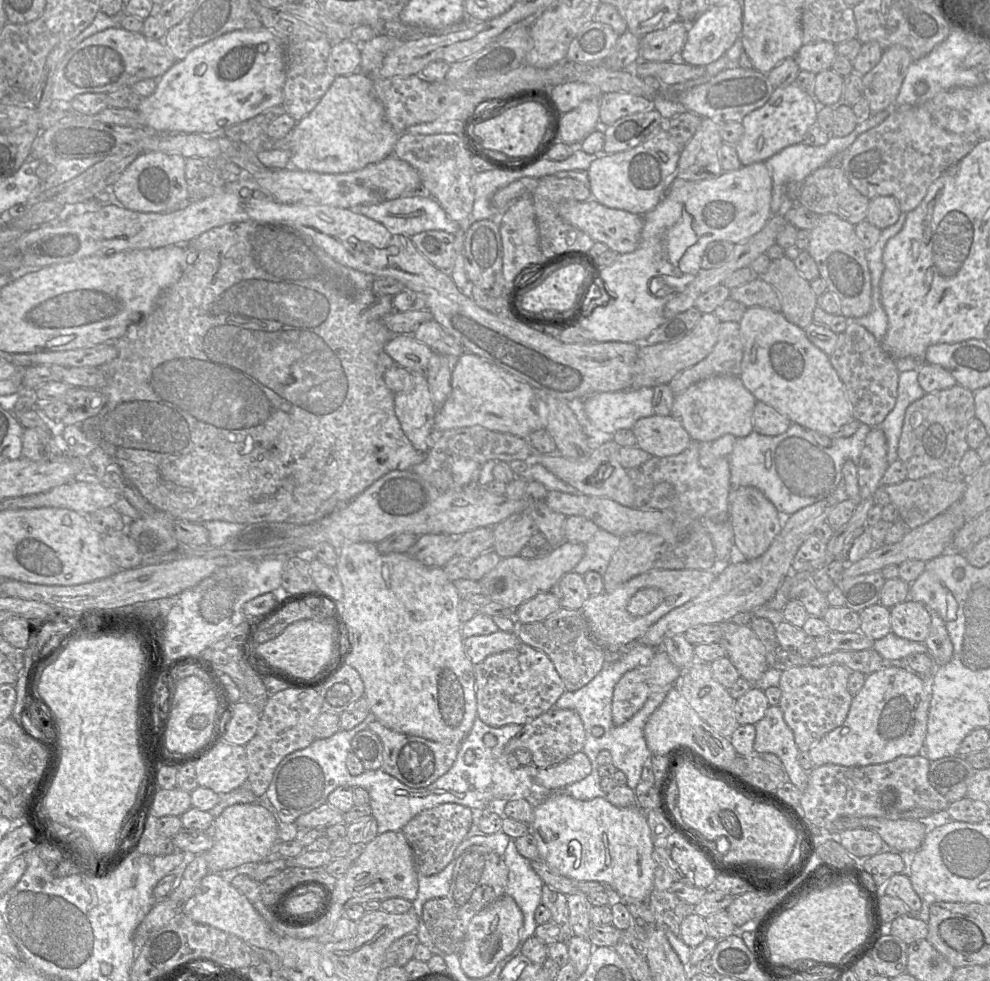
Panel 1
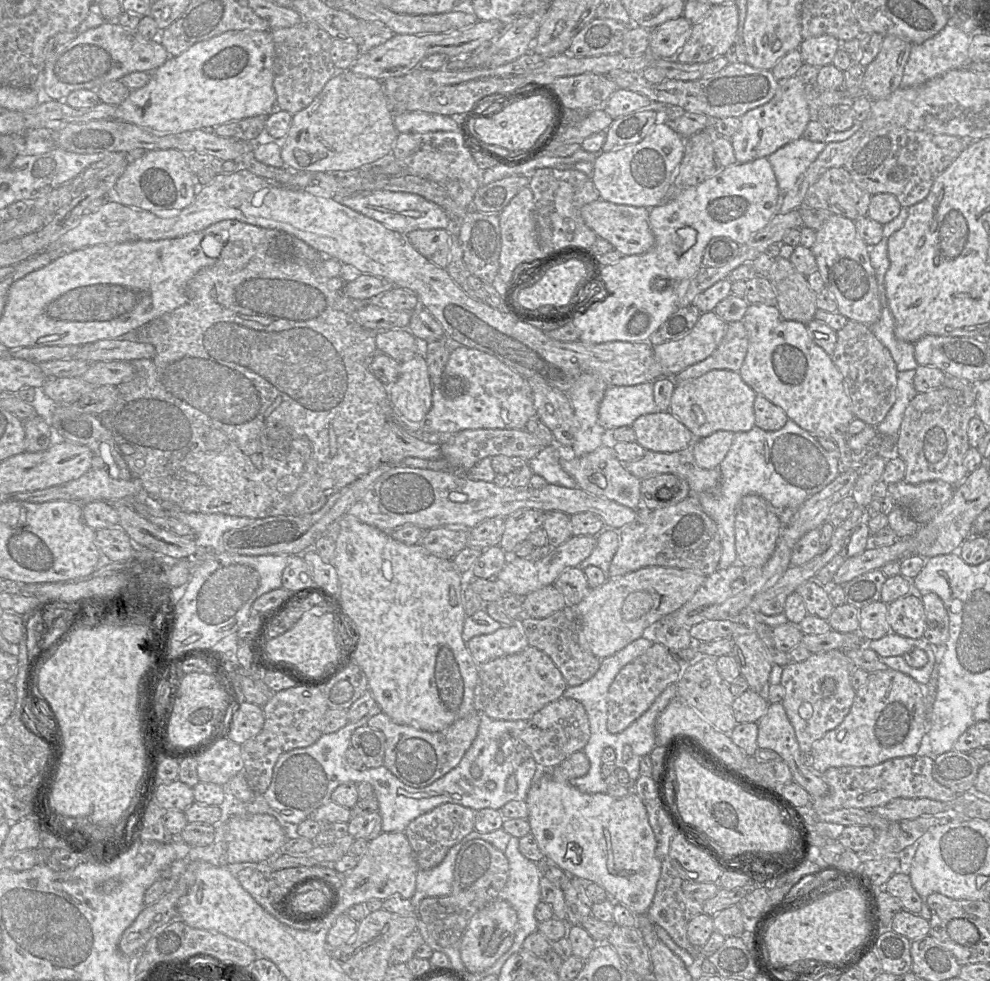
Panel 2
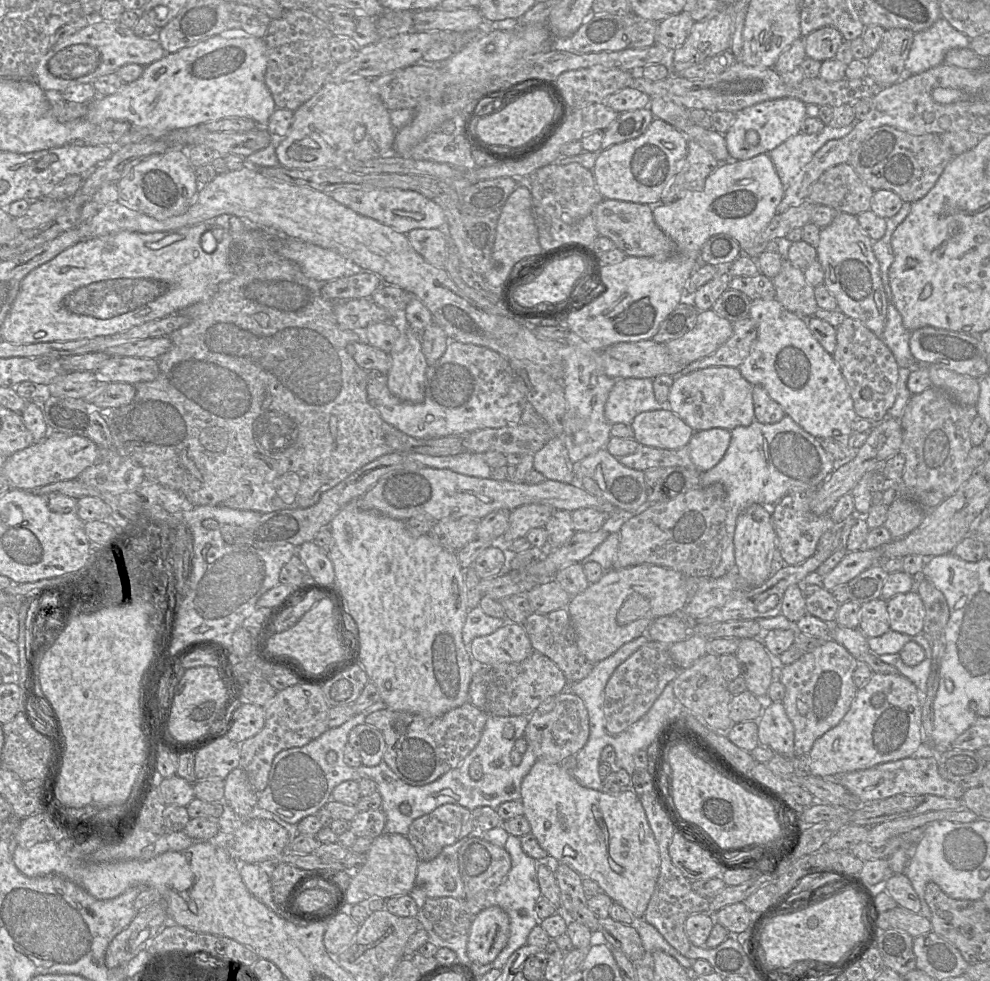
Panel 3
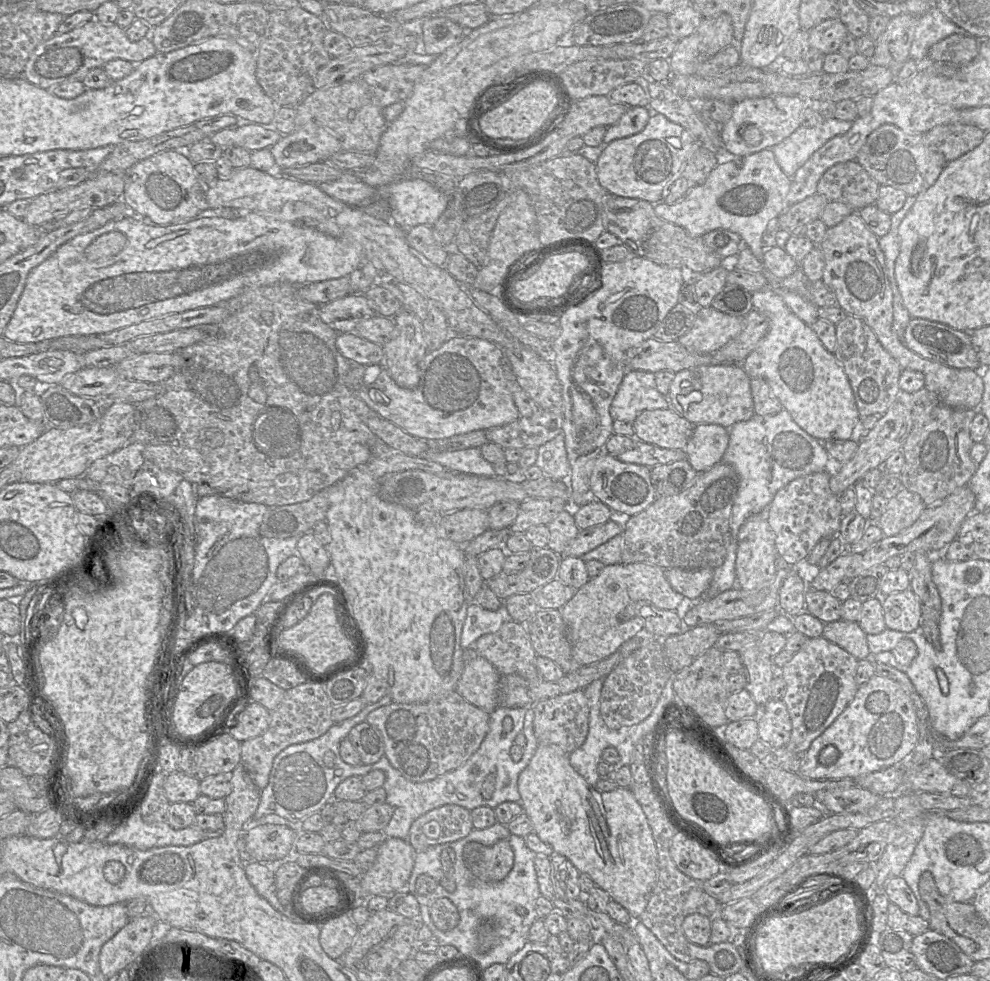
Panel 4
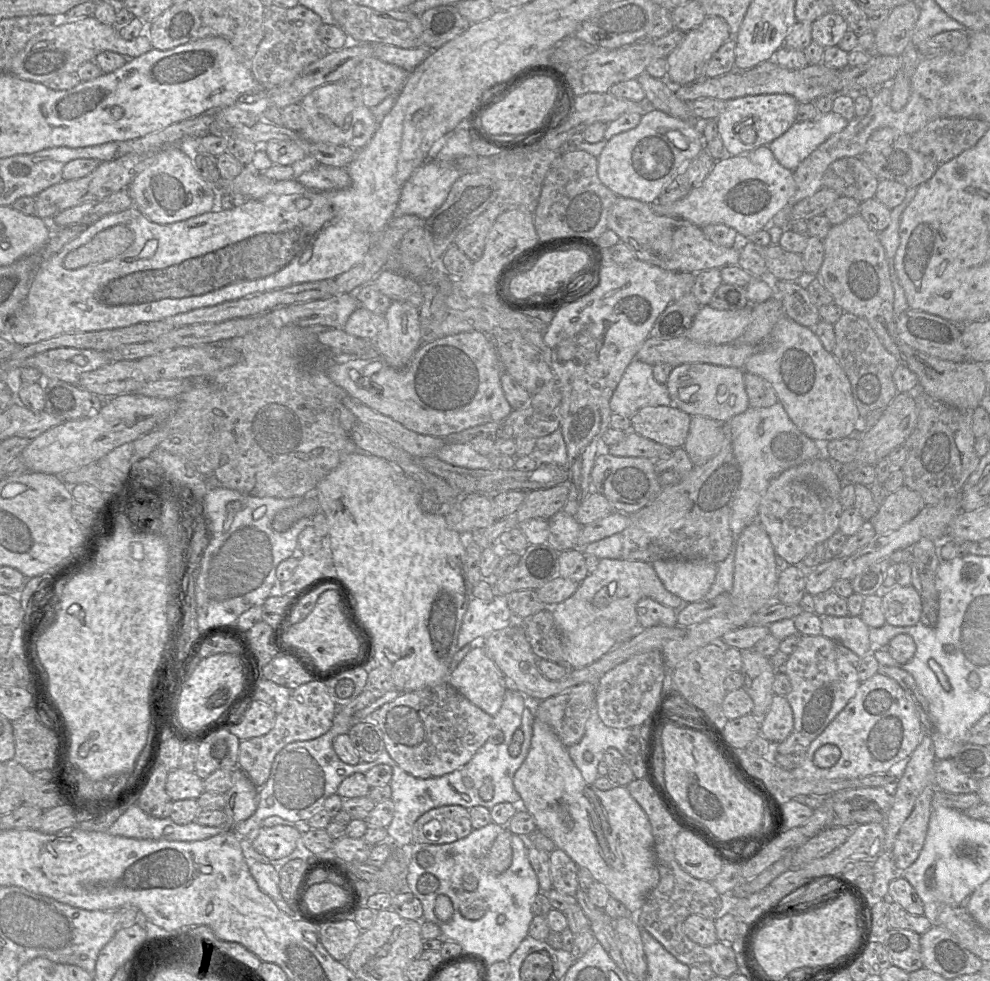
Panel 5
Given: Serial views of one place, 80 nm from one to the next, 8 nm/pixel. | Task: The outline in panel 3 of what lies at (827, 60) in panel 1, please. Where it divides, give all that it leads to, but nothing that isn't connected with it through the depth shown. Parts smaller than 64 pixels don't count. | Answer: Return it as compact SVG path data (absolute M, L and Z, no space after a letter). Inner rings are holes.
M823 27L805 37L805 52L808 58L823 62L835 57L843 41L844 38L837 29Z

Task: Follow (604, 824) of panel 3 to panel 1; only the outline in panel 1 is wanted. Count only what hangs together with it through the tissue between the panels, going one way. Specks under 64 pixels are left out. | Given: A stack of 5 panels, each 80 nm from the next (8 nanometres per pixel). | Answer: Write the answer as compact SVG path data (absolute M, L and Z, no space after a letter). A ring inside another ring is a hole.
M549 793L539 802L534 802L534 820L529 825L530 833L537 842L539 857L544 859L562 875L578 881L597 881L606 886L625 903L646 903L654 885L656 862L653 858L654 846L651 839L650 828L646 820L646 812L638 806L620 808L612 805L606 798L597 797L592 800L582 801L562 793Z

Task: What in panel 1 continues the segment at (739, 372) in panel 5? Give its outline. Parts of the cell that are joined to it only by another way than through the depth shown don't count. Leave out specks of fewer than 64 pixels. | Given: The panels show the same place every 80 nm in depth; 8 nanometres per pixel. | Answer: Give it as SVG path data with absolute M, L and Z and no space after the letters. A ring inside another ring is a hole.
M716 375L676 394L671 415L682 424L694 442L712 442L725 434L741 438L754 431L753 412L756 402L756 398L745 388L739 376Z

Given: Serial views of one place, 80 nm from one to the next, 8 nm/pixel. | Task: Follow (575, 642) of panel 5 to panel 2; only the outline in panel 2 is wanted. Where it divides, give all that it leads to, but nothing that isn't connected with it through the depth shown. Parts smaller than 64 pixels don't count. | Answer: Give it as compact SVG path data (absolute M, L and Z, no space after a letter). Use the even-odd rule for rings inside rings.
M647 566L628 574L607 578L601 586L590 589L573 610L579 622L579 643L599 659L610 657L631 642L647 635L663 617L673 613L689 601L703 585L707 576L690 569ZM636 591L646 591L653 598L653 606L637 620L627 621L622 617L626 597Z

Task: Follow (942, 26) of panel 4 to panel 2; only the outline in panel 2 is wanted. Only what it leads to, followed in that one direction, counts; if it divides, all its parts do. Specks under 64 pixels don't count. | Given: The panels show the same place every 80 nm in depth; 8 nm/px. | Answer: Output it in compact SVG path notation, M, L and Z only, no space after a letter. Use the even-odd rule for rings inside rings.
M947 24L939 33L925 42L913 44L909 59L904 67L900 87L908 88L917 86L949 70L968 68L972 62L968 55L971 36L957 26Z

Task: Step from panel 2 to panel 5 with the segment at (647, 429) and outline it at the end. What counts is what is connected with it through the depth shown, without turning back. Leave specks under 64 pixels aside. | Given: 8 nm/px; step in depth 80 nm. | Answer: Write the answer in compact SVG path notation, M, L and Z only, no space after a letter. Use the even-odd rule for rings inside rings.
M648 406L631 418L632 431L671 449L684 447L691 416L677 407Z

